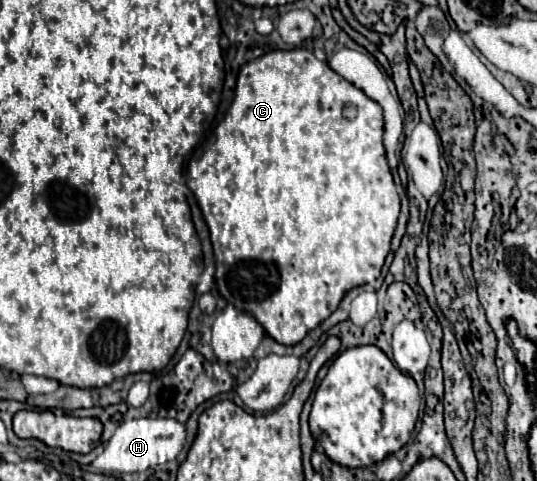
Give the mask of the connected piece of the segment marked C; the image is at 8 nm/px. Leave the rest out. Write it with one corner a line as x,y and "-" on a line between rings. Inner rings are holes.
309,49
291,51
269,51
259,59
243,65
237,77
235,99
225,115
225,119
215,129
215,141
205,145
199,160
189,160
187,165
187,185
195,193
203,217
211,231
213,253
215,253
215,281
221,297
233,303
245,313
251,313
267,331
269,337
283,345
297,345
311,329
325,321
341,303
343,295
365,283
373,283
383,267
389,253
389,243
399,217
399,195
395,191
393,175
389,171
383,147
383,111
379,103
369,99
361,89
353,87
347,79
337,75
325,61
319,61
-
345,105
357,105
357,117
347,119
343,115

